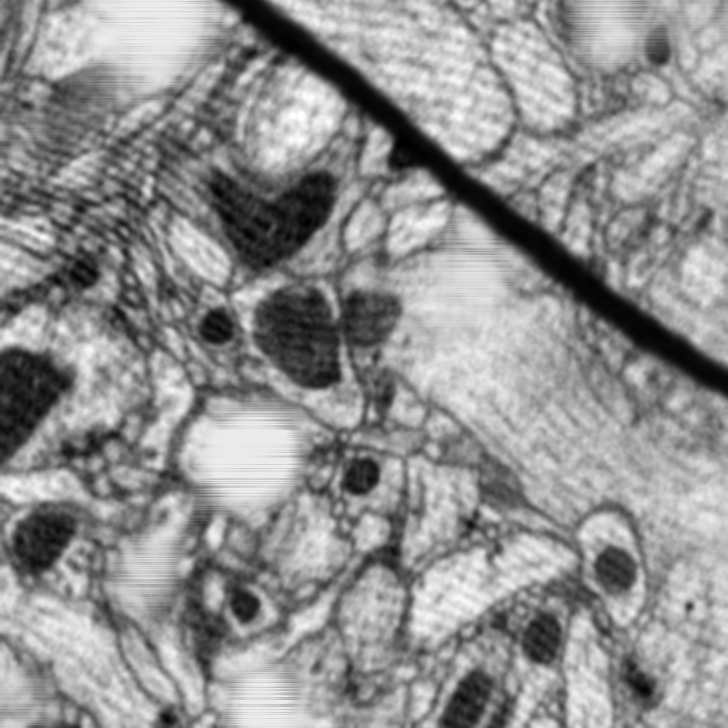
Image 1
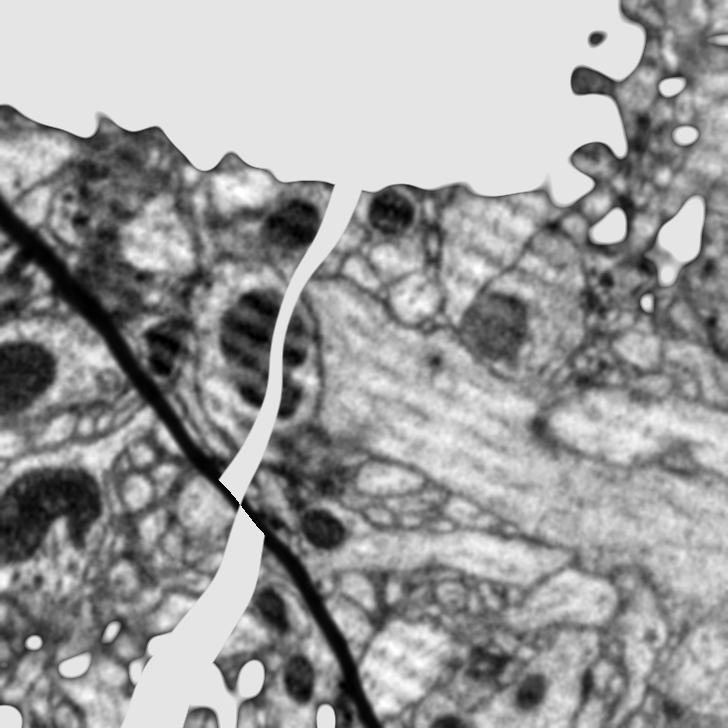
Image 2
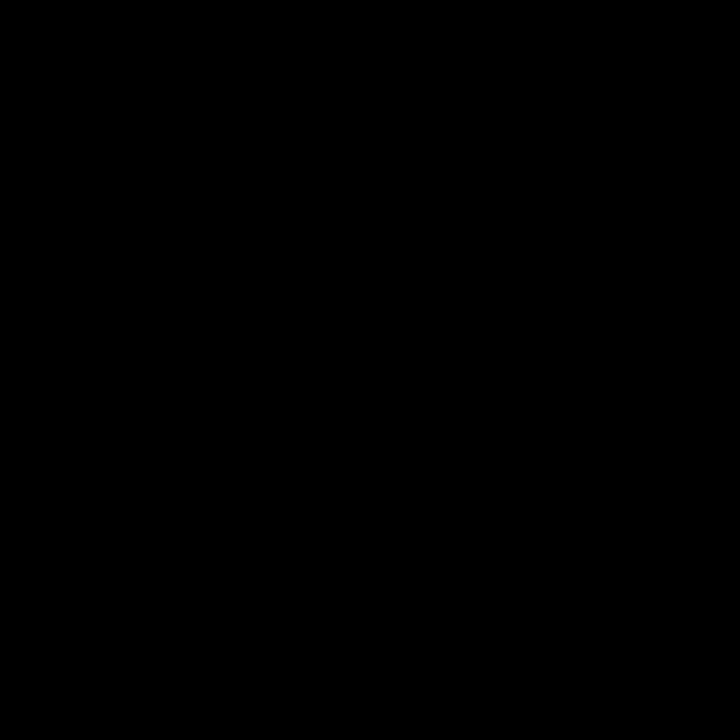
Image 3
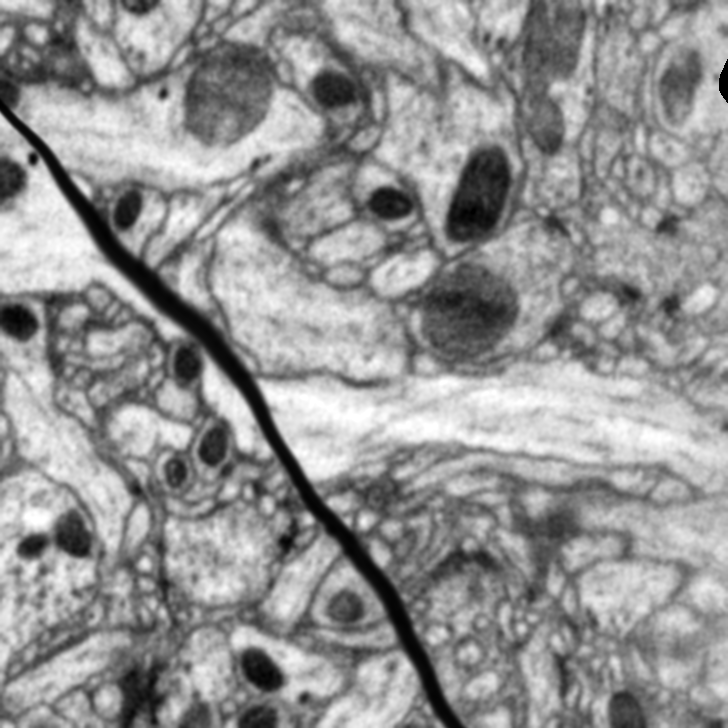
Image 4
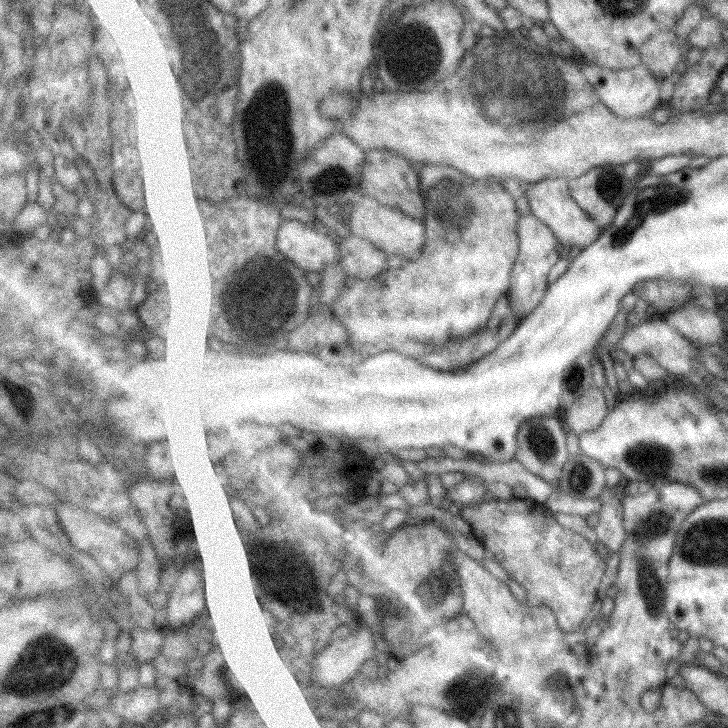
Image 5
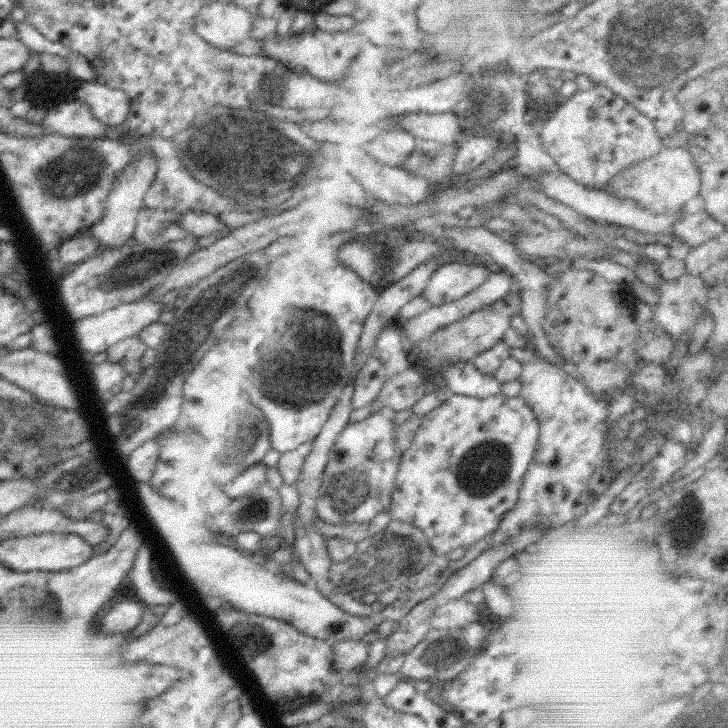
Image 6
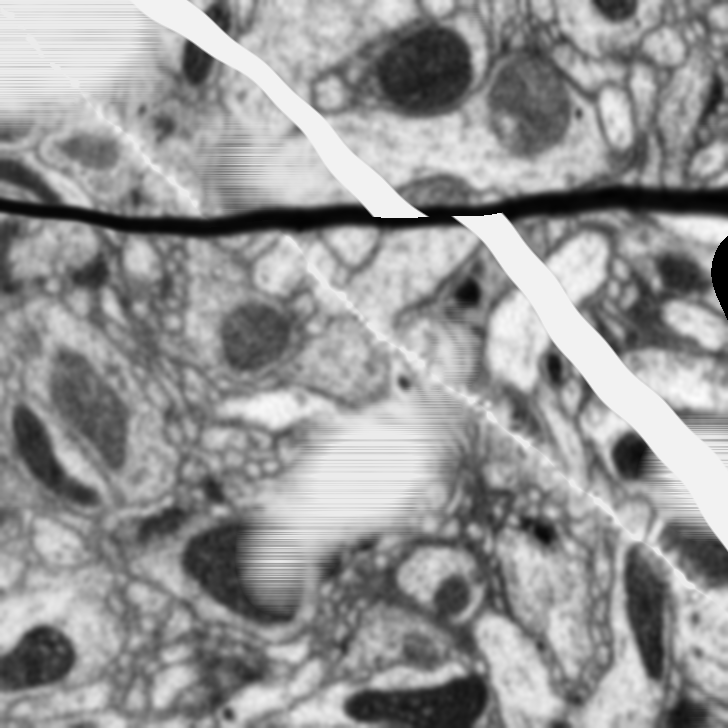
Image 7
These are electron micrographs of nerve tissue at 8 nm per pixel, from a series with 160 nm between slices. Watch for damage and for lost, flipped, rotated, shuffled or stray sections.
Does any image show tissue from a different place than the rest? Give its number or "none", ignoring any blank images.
6

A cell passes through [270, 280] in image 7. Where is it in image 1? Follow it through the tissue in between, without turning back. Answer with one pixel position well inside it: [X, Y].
[407, 232]

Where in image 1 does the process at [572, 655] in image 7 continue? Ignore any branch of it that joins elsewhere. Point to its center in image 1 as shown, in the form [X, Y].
[297, 533]

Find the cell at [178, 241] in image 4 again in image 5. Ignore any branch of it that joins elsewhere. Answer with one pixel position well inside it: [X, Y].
[552, 200]

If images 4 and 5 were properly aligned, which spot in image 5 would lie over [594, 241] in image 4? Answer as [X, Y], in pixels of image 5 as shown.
[103, 248]

